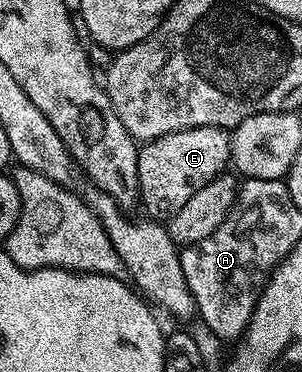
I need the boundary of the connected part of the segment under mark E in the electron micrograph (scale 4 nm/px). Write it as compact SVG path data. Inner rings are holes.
M199 127L144 142L137 150L140 208L145 208L150 218L162 223L168 221L191 195L226 172L231 161L229 138L224 129Z

